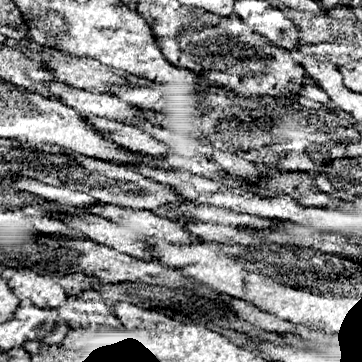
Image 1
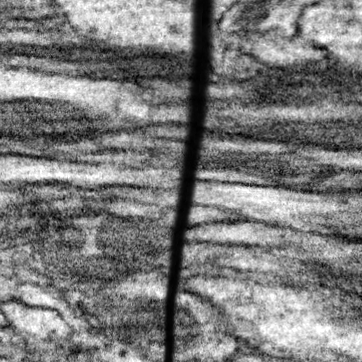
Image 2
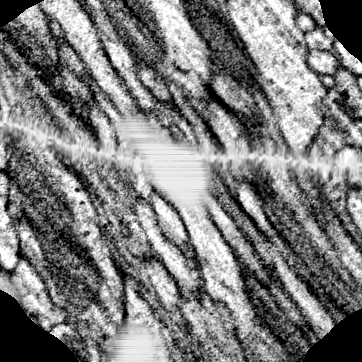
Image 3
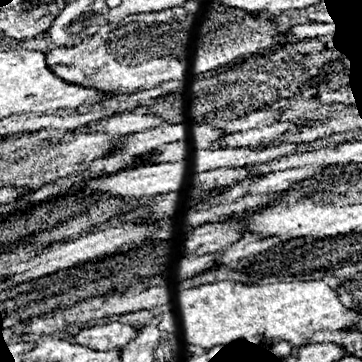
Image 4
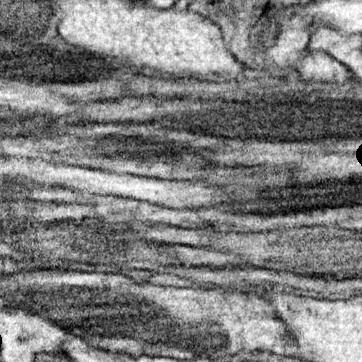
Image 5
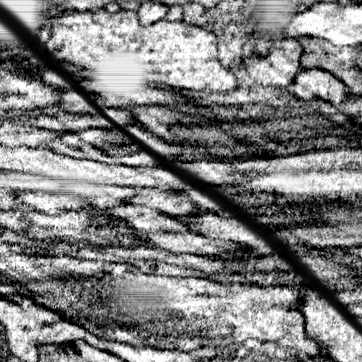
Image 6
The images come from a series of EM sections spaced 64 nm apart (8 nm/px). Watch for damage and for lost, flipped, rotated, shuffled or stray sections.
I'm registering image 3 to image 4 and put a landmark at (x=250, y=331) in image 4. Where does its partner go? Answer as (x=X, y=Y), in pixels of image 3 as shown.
(x=293, y=55)

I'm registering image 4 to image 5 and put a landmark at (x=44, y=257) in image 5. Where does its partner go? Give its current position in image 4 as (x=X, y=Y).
(x=272, y=66)

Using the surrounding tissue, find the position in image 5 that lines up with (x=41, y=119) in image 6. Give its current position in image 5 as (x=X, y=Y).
(x=33, y=129)

